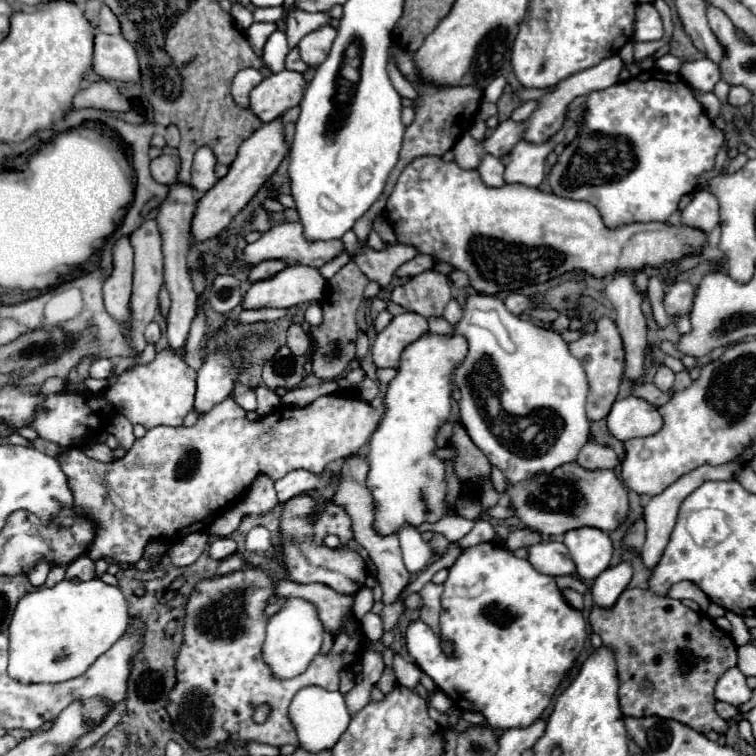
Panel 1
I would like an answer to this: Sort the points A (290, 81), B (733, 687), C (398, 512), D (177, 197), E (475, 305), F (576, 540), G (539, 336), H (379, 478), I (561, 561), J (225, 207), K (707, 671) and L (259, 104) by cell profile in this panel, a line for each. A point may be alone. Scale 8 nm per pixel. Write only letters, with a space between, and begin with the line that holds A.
A L
B
C H
D
E G
F
I
J
K

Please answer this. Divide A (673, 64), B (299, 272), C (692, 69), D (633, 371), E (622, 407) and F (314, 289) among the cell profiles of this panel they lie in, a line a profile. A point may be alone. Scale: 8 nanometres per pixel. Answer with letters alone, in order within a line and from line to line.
A
B F
C
D
E

